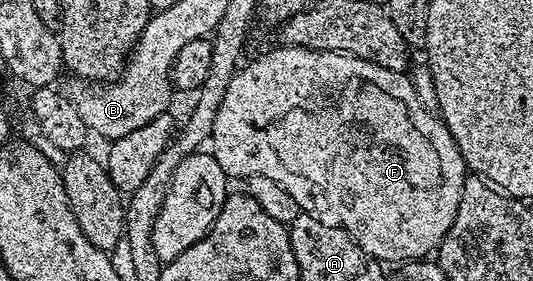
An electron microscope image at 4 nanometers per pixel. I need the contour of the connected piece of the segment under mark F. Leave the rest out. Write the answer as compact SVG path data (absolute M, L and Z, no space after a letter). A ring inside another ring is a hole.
M281 44L275 47L275 50L260 55L255 62L248 63L246 67L243 65L232 76L231 84L228 85L224 100L216 114L209 141L214 144L214 159L220 164L220 168L224 168L227 179L245 180L252 176L268 176L268 180L276 180L276 184L280 184L280 188L284 188L284 192L288 192L292 195L292 200L296 200L301 213L320 220L320 224L338 226L344 232L348 232L348 236L354 238L367 258L379 263L405 264L433 255L444 240L448 228L452 228L456 220L456 208L460 208L460 196L464 192L464 184L468 177L464 156L441 117L433 110L426 110L424 104L420 104L409 77L403 72L392 71L378 63L370 63L354 55L336 51L309 50L303 46Z

